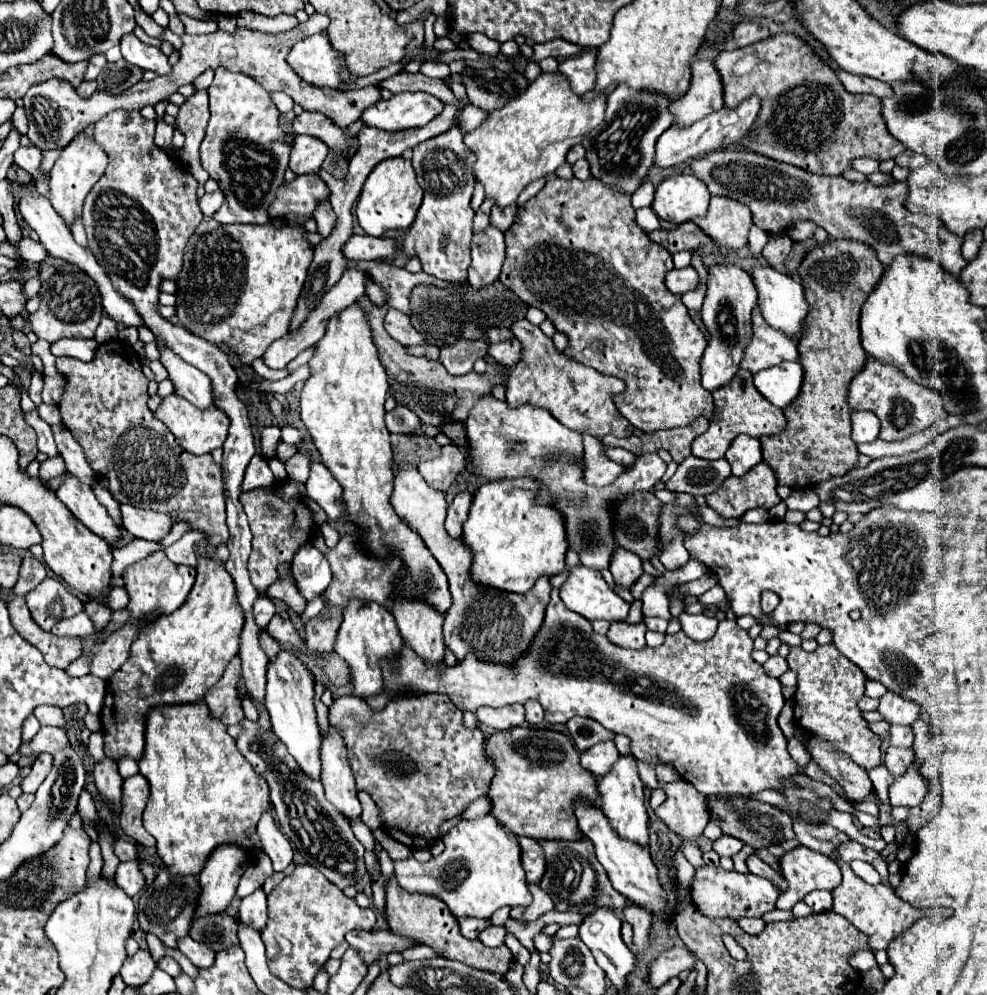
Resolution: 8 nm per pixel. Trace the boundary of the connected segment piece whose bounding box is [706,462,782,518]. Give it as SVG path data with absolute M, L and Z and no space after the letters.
M766 462L756 464L742 478L728 476L726 484L706 496L710 508L714 508L722 518L740 518L746 510L766 508L770 510L782 498L776 492L778 480Z

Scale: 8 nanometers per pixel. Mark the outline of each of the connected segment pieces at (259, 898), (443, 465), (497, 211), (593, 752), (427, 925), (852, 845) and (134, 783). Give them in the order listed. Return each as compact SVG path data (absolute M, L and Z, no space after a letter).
M258 888L254 894L242 898L240 904L240 920L250 924L256 930L262 930L268 920L268 900L264 888Z
M454 444L444 446L438 458L418 464L418 472L422 474L426 484L440 492L446 492L464 470L466 470L466 456Z
M510 204L510 208L492 208L492 214L490 214L490 224L494 228L500 228L502 232L506 232L512 224L514 224L514 218L516 218L516 204Z
M600 742L594 748L590 748L588 752L582 752L580 762L582 766L586 766L586 770L590 770L594 776L606 776L610 772L610 768L614 766L614 762L618 760L620 752L616 750L614 742Z
M390 878L388 886L386 886L386 920L388 920L388 926L394 934L422 942L422 944L434 948L444 958L458 960L458 962L470 964L476 970L496 972L502 976L510 970L512 954L510 954L508 946L488 948L488 946L480 944L478 940L464 938L460 934L458 920L454 918L454 914L446 908L446 904L442 900L426 896L426 894L410 894L410 892L402 890L394 878Z
M848 840L848 842L840 844L840 848L836 850L836 858L842 860L842 862L846 862L846 864L850 864L852 860L866 860L866 862L872 862L872 864L876 866L876 870L880 872L882 882L888 880L889 872L886 860L880 858L878 852L874 852L874 850L866 848L866 846L862 846L862 844L854 842L854 840Z
M142 774L130 776L122 784L122 812L120 812L120 828L140 846L154 846L156 840L146 832L142 824L142 812L146 808L150 796L150 784Z

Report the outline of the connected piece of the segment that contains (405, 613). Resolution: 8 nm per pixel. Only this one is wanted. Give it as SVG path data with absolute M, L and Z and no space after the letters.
M394 604L392 614L404 642L426 662L426 666L438 666L444 660L444 636L442 616L430 608L430 604Z

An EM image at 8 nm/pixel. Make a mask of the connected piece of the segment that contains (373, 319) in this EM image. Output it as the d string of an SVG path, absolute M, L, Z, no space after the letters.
M368 294L360 296L356 300L356 304L364 310L366 318L368 318L368 324L372 328L372 338L374 338L374 346L378 348L378 354L380 354L380 360L382 360L382 366L386 368L386 374L388 374L388 380L396 380L398 386L392 388L392 394L396 398L398 404L406 404L410 410L414 410L420 420L424 424L432 424L432 426L442 426L446 424L446 420L466 420L474 400L486 392L490 392L492 386L496 384L504 384L504 378L502 374L498 374L492 366L488 366L486 374L476 374L476 372L470 372L466 376L452 376L446 372L446 368L434 360L428 360L428 358L416 358L416 356L410 356L402 344L394 342L392 336L386 334L382 322L384 322L384 314L388 312L388 304L382 304L382 306L376 306Z

